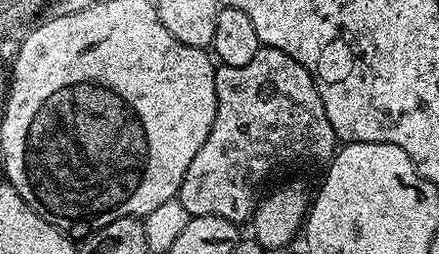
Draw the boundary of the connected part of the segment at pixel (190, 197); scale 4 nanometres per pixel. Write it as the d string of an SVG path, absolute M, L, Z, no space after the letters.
M263 46L260 47L257 54L253 54L253 62L249 62L245 66L229 66L225 64L216 67L215 117L213 118L213 126L209 130L209 138L205 138L201 150L197 150L197 158L193 158L193 162L189 162L189 170L185 170L185 178L179 187L177 199L181 202L181 206L185 206L188 217L191 218L195 216L215 216L218 220L229 220L232 222L240 222L239 220L250 221L257 203L255 191L258 190L259 183L262 180L269 179L278 168L291 168L294 164L315 164L318 160L323 160L322 162L330 161L336 151L337 137L333 126L329 122L329 118L325 114L325 106L321 102L319 92L315 89L315 80L311 76L311 71L305 65L298 64L293 58L289 58L289 54L285 54L276 48Z

